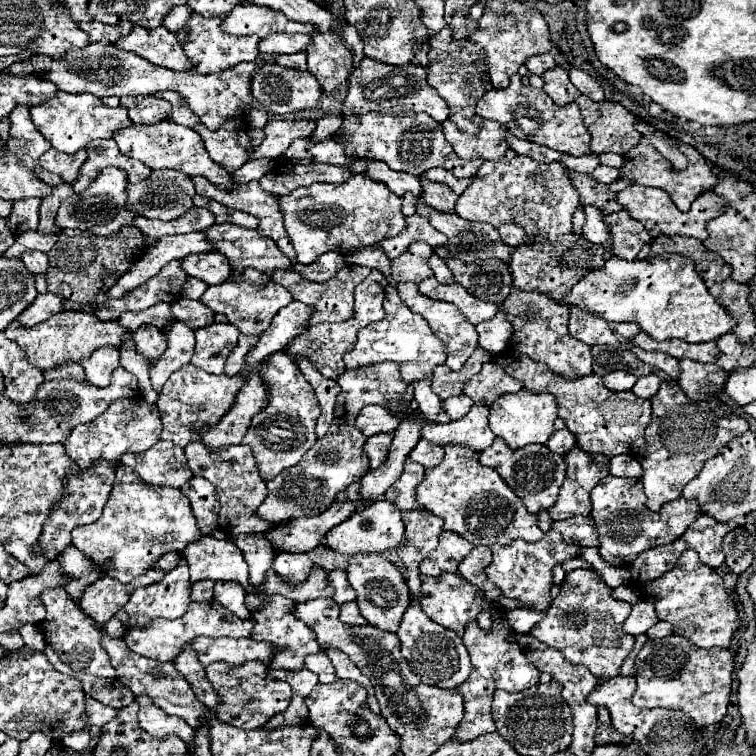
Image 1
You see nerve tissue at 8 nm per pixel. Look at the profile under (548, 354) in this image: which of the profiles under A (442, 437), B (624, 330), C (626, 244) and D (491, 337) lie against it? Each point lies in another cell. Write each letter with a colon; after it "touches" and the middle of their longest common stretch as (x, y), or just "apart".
A: apart
B: touches (570, 332)
C: apart
D: touches (510, 323)

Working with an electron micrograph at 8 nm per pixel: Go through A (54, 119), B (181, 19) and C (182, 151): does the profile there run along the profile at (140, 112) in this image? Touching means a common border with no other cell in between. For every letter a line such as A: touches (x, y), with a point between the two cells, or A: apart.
A: touches (127, 113)
B: apart
C: touches (149, 124)

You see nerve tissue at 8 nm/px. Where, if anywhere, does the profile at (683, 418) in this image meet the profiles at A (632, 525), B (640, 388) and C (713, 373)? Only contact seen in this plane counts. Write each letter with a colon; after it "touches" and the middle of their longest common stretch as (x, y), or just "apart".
A: touches (645, 499)
B: touches (658, 389)
C: touches (692, 398)

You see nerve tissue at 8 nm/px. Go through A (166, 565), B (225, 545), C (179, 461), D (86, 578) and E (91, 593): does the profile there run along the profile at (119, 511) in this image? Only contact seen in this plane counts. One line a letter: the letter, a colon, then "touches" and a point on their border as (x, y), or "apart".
A: touches (164, 554)
B: touches (191, 543)
C: touches (145, 481)
D: touches (85, 554)
E: touches (129, 581)

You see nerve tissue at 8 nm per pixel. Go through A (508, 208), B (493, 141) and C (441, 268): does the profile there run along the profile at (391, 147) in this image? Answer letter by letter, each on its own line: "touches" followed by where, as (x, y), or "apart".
A: touches (478, 169)
B: touches (454, 150)
C: apart

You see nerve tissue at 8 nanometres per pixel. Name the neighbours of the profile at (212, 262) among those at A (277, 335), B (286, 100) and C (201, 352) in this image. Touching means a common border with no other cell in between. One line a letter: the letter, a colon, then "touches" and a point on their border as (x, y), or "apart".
A: apart
B: apart
C: apart

